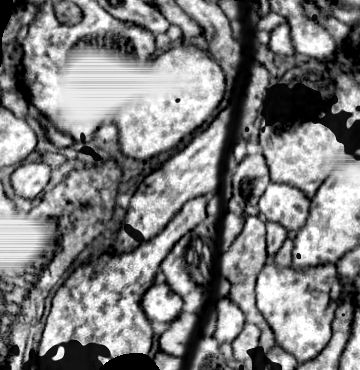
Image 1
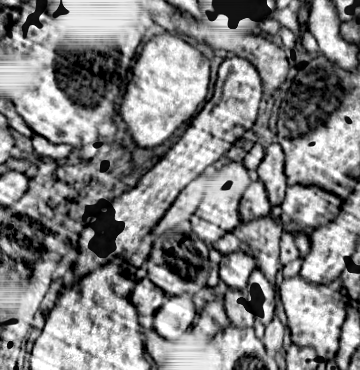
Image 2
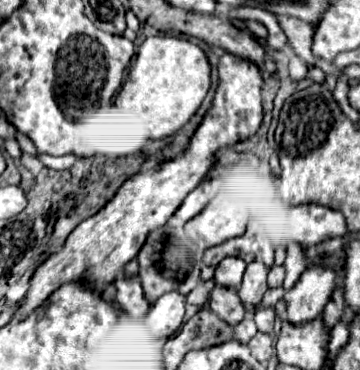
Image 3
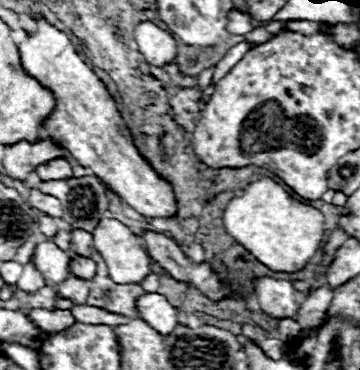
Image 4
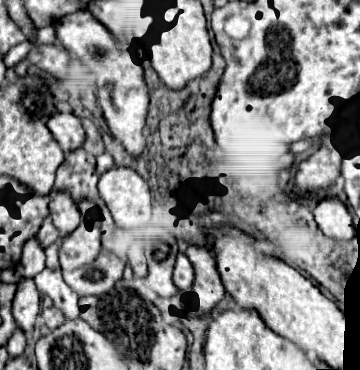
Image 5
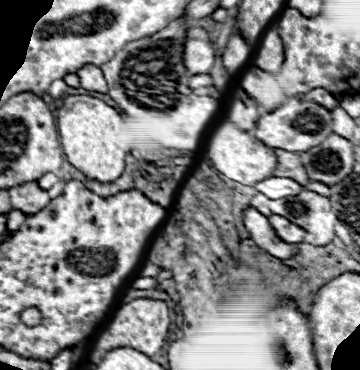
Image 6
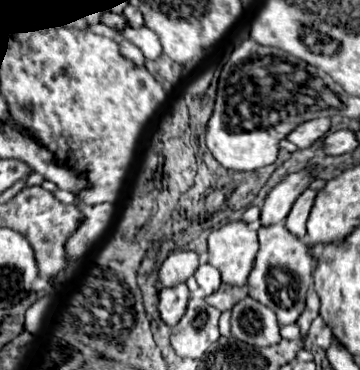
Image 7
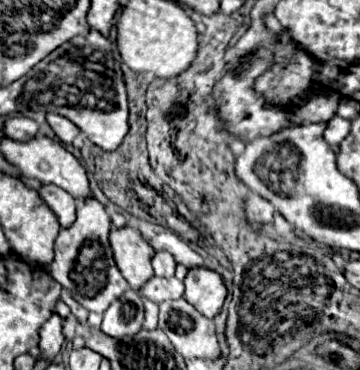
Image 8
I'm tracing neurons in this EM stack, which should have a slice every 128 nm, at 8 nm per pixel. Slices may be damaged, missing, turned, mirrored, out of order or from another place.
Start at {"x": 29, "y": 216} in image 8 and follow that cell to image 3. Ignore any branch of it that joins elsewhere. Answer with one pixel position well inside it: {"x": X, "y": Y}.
{"x": 322, "y": 158}

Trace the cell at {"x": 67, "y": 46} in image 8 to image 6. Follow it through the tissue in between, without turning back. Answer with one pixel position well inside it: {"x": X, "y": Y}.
{"x": 151, "y": 96}

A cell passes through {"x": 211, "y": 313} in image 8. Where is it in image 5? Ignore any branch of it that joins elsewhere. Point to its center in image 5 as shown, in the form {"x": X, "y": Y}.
{"x": 182, "y": 279}

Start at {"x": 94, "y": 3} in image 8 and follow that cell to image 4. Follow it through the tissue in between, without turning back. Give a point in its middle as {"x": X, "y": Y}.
{"x": 278, "y": 299}

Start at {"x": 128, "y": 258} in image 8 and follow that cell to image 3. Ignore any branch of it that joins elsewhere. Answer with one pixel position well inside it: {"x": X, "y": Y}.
{"x": 228, "y": 216}

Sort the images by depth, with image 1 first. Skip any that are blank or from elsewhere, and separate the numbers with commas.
1, 2, 3, 4, 5, 6, 7, 8

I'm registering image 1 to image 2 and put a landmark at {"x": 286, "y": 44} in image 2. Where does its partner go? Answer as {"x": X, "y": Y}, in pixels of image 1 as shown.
{"x": 270, "y": 53}

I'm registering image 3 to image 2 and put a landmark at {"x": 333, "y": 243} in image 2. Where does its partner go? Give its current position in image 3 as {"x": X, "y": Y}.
{"x": 326, "y": 253}

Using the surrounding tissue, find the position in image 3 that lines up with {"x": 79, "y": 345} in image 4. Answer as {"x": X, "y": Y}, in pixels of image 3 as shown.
{"x": 309, "y": 255}

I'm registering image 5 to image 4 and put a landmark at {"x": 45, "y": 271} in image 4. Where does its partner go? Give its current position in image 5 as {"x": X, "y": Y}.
{"x": 81, "y": 262}

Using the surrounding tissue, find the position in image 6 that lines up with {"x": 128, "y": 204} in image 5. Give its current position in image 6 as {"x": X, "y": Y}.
{"x": 234, "y": 158}

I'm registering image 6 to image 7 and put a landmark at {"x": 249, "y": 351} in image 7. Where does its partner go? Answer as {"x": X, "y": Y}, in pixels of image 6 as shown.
{"x": 358, "y": 180}

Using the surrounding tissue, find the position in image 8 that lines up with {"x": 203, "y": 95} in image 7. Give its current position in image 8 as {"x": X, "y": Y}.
{"x": 145, "y": 85}

